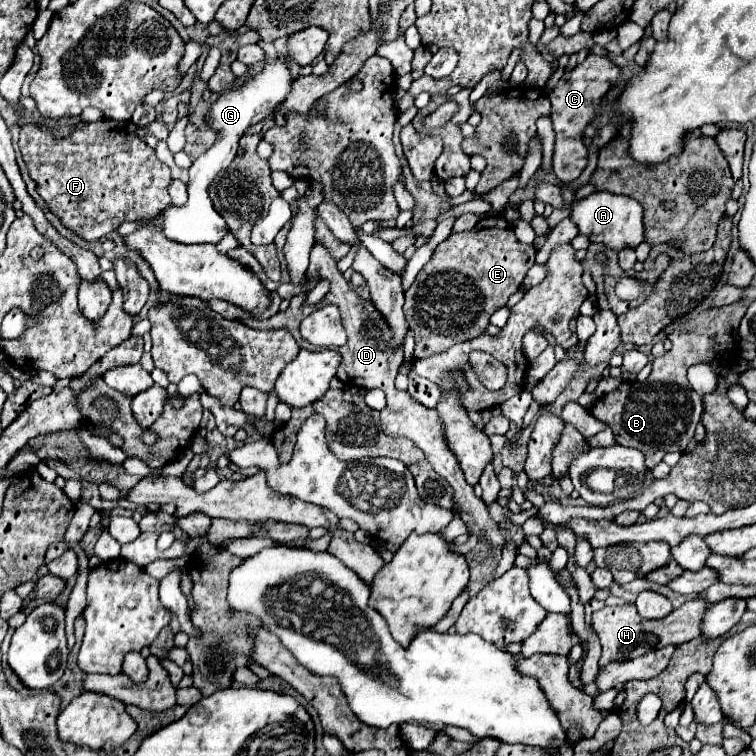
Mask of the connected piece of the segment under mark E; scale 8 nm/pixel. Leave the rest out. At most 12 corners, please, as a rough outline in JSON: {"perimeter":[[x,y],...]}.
{"perimeter":[[504,216],[450,234],[406,292],[428,358],[484,334],[534,266]]}

